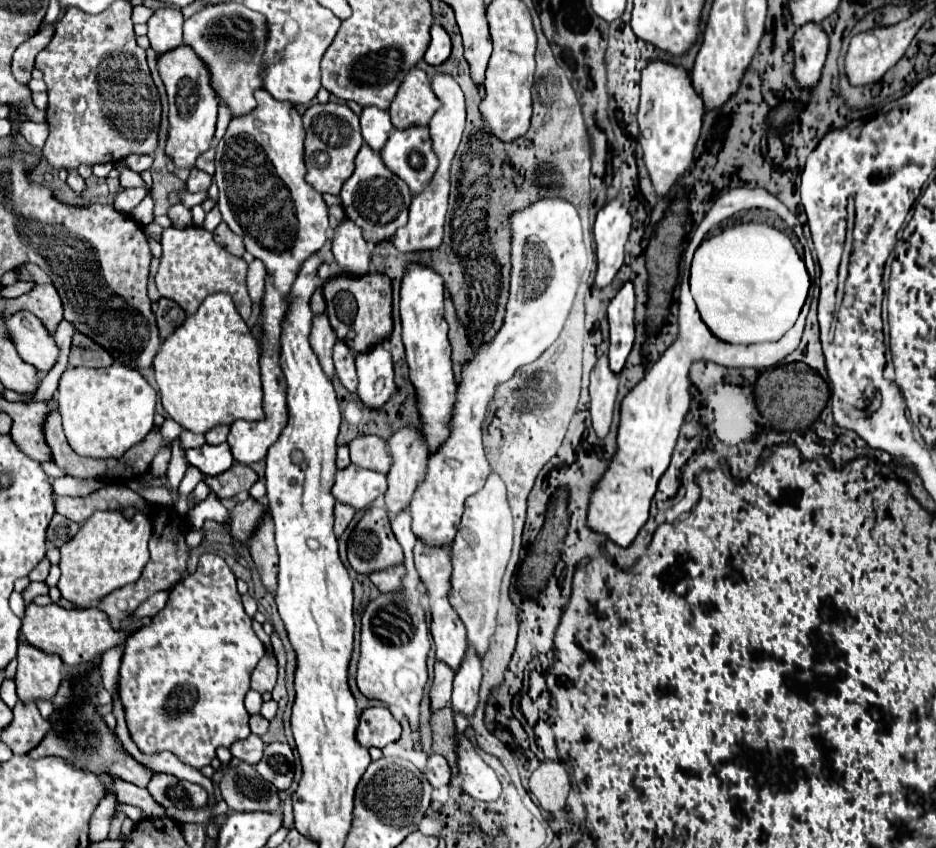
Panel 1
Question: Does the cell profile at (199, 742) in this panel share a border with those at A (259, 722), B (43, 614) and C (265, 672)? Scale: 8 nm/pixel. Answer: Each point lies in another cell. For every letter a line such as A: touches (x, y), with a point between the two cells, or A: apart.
A: touches (248, 724)
B: touches (136, 630)
C: touches (254, 669)

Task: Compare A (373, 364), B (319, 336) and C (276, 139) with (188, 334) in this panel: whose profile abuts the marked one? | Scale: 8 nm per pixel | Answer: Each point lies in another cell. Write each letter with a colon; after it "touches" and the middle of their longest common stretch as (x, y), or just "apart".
A: apart
B: apart
C: touches (261, 389)

